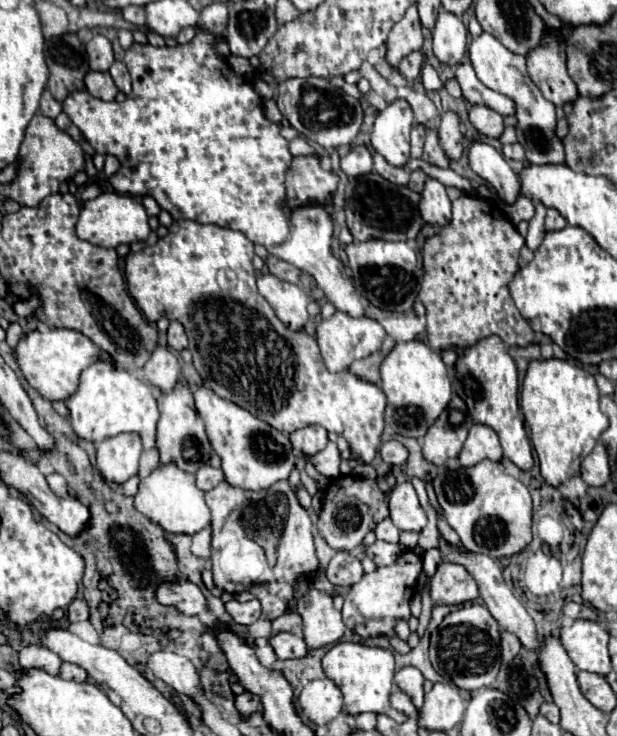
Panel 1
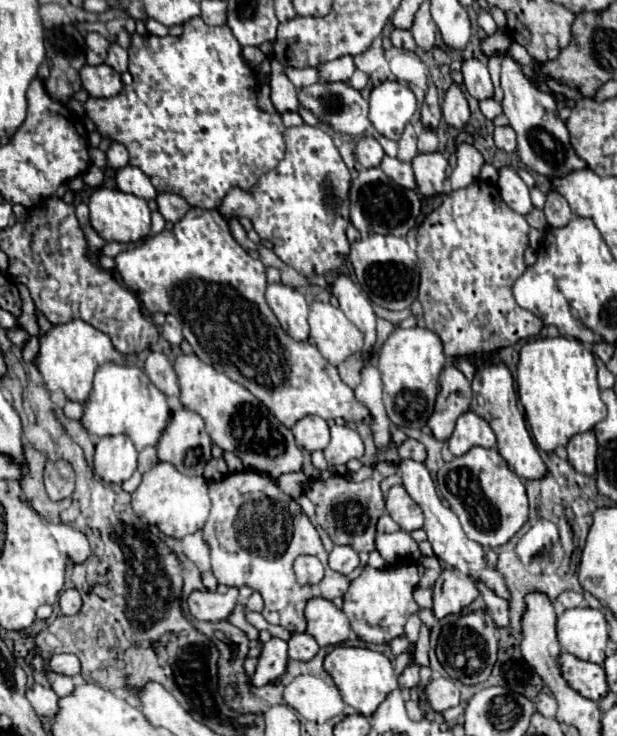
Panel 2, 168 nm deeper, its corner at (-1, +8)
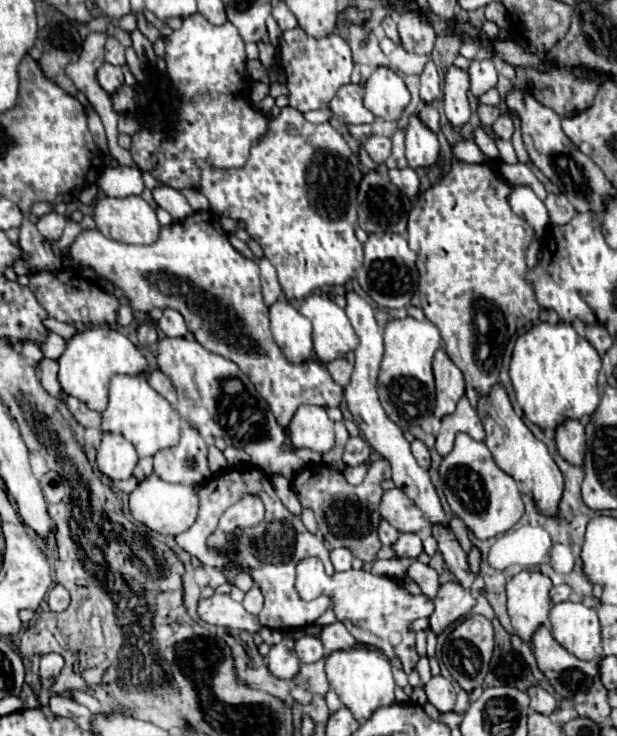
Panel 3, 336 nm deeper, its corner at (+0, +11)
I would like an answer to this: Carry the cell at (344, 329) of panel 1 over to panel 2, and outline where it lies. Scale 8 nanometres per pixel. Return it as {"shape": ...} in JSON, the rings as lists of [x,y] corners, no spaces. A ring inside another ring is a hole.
{"shape":[[[317,300],[311,302],[309,326],[311,338],[315,340],[321,356],[325,356],[333,366],[363,348],[363,334],[345,318],[341,308]]]}

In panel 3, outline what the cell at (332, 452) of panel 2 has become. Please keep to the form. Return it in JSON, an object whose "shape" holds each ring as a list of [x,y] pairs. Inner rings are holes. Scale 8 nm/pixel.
{"shape":[[[348,437],[344,445],[344,455],[342,455],[344,463],[350,467],[356,467],[368,461],[368,457],[370,457],[370,445],[362,437]]]}

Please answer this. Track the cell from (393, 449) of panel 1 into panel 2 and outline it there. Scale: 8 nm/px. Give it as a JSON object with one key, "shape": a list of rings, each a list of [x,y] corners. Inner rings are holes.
{"shape":[[[409,438],[399,446],[399,456],[401,458],[411,458],[411,460],[417,460],[417,462],[425,462],[427,452],[425,452],[425,446],[419,440]]]}

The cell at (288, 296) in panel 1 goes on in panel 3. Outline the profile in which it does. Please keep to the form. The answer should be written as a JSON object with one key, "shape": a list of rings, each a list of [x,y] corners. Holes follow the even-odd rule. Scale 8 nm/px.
{"shape":[[[286,299],[270,305],[270,327],[274,341],[290,361],[312,357],[312,323]]]}

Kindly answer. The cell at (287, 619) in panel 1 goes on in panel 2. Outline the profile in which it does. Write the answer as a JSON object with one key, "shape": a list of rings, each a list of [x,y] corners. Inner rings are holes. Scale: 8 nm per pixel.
{"shape":[[[271,638],[267,644],[263,644],[263,652],[259,656],[259,664],[251,678],[251,684],[263,686],[263,684],[275,682],[285,674],[287,662],[289,662],[287,642],[279,638]]]}

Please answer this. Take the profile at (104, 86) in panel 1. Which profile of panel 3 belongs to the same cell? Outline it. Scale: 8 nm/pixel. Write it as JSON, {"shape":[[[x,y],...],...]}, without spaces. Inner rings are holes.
{"shape":[[[104,63],[100,69],[98,69],[98,83],[100,87],[106,91],[106,93],[114,93],[116,89],[120,89],[120,85],[124,83],[124,75],[122,75],[122,69],[116,67],[116,65],[110,65],[110,63]]]}

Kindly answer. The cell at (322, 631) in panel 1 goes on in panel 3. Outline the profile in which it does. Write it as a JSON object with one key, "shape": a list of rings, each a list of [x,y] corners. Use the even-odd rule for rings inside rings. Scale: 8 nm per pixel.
{"shape":[[[340,621],[322,627],[320,641],[328,653],[338,651],[338,649],[350,649],[356,643],[356,639],[350,635],[350,631]]]}

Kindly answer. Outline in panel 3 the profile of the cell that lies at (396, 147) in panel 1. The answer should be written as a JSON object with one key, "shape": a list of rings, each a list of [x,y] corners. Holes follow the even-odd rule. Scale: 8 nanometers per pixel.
{"shape":[[[388,67],[376,69],[364,87],[364,107],[378,119],[398,121],[410,103],[410,91],[406,89],[402,77]]]}

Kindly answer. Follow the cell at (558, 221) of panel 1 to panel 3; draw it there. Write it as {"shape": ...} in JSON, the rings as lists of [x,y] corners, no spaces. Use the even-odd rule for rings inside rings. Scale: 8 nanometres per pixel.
{"shape":[[[550,193],[546,197],[544,205],[548,209],[548,215],[550,215],[552,225],[566,225],[576,215],[576,209],[570,205],[570,201],[562,193],[560,195]]]}

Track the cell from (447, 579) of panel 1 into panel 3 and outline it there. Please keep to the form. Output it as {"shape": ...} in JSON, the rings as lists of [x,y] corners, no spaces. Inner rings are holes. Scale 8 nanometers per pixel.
{"shape":[[[448,581],[440,585],[438,595],[434,597],[434,613],[430,615],[430,629],[438,635],[450,623],[466,615],[474,607],[476,599],[470,591],[466,591],[458,581]]]}

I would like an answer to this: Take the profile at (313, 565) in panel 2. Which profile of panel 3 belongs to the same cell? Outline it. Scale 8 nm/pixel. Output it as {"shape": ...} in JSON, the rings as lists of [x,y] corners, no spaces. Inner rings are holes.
{"shape":[[[306,557],[296,565],[296,589],[300,597],[310,601],[318,595],[328,595],[334,603],[334,613],[340,623],[348,627],[348,631],[356,637],[358,643],[368,643],[378,647],[386,657],[398,657],[406,673],[410,673],[418,663],[418,653],[414,649],[414,633],[408,625],[418,617],[430,617],[434,611],[434,603],[428,597],[412,595],[406,587],[386,575],[374,575],[370,571],[344,571],[328,577],[324,573],[324,565],[318,557]]]}

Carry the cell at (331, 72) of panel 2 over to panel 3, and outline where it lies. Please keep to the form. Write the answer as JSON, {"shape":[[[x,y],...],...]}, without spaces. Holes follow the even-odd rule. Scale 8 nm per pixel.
{"shape":[[[300,27],[292,31],[284,31],[280,43],[280,67],[286,71],[288,81],[286,87],[290,91],[290,107],[298,111],[310,109],[326,109],[330,99],[336,95],[340,85],[350,83],[352,73],[352,51],[346,39],[338,33],[330,33],[326,37],[308,37]]]}

